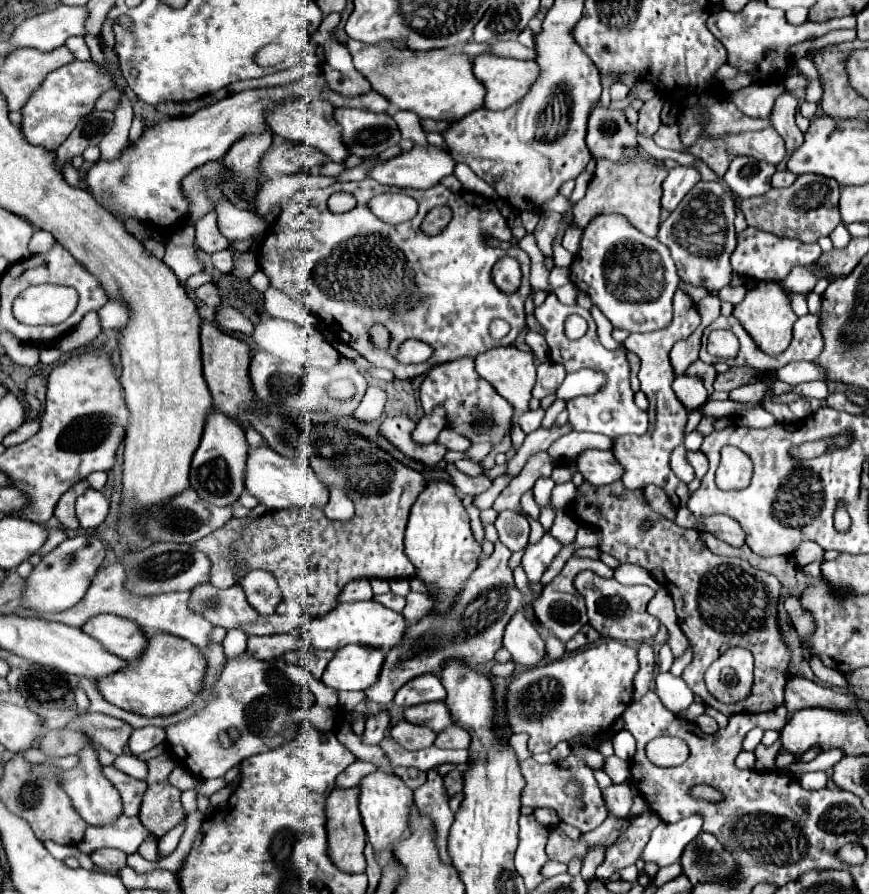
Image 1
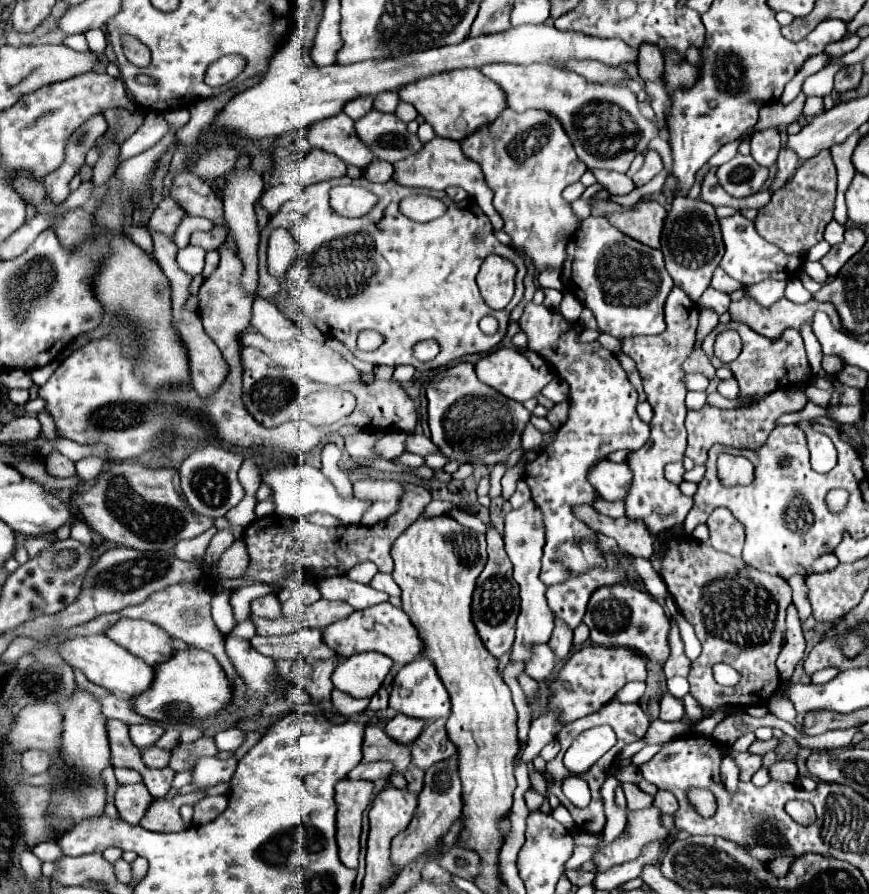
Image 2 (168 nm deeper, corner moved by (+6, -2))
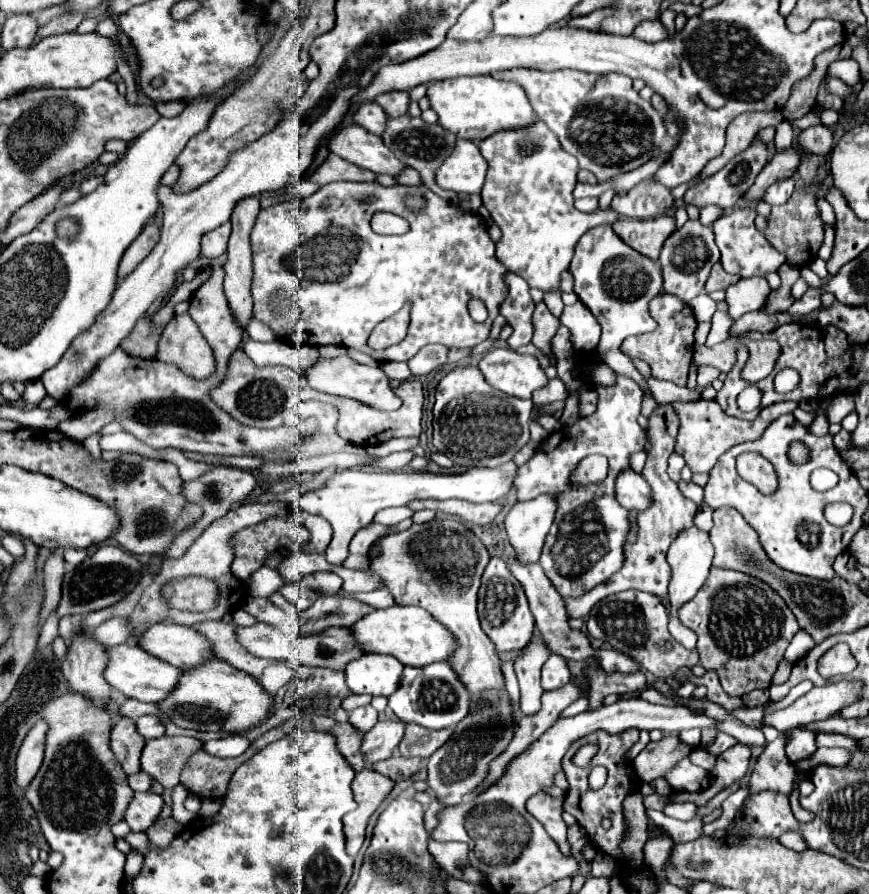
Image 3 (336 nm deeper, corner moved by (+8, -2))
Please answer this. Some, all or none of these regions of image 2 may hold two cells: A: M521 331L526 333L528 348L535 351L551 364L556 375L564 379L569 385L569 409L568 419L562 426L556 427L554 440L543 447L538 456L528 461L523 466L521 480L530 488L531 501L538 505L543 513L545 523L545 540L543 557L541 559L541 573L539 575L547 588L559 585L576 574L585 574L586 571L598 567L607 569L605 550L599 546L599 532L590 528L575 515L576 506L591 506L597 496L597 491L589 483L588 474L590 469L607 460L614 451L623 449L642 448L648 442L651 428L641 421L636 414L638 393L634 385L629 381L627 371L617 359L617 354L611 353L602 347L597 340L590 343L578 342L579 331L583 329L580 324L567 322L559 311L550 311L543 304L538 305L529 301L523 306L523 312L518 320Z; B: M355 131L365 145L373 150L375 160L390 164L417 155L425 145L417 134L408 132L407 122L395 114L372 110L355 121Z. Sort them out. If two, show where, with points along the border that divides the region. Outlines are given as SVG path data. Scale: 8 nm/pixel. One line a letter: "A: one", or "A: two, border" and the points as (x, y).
A: one
B: one

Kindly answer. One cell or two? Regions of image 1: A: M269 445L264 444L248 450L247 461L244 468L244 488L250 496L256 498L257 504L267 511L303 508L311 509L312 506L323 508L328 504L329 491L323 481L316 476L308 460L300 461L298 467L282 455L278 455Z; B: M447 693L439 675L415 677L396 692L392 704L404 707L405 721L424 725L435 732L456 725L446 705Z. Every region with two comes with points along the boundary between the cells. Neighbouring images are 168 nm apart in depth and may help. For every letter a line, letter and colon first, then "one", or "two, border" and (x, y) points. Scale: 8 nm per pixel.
A: one
B: two, border (445, 700), (428, 701), (404, 708)

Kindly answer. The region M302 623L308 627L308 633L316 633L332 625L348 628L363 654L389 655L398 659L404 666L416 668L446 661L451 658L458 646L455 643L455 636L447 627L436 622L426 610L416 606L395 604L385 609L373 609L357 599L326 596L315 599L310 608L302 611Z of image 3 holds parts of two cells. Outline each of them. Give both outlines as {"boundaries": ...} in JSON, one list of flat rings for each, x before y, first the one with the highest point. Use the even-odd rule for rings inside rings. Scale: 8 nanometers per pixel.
{"boundaries":[[[337,596,320,597,306,611,302,611,302,623,308,627,308,633,316,633,325,627,350,628,352,623,359,622,373,607,357,599,347,599]],[[395,604,385,609,375,608,367,615,363,615,359,622,352,623,348,631,359,644,363,654,389,655,398,659,404,666,416,668,446,661,451,658,458,646,455,643,455,636,447,627,436,622,426,610,416,606]]]}

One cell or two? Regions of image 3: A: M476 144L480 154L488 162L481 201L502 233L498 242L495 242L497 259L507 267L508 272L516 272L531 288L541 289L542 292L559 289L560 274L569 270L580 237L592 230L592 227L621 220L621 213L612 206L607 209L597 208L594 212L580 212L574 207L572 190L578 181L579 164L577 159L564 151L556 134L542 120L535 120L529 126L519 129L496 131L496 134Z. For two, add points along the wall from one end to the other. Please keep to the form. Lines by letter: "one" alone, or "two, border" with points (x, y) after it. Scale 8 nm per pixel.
A: one

